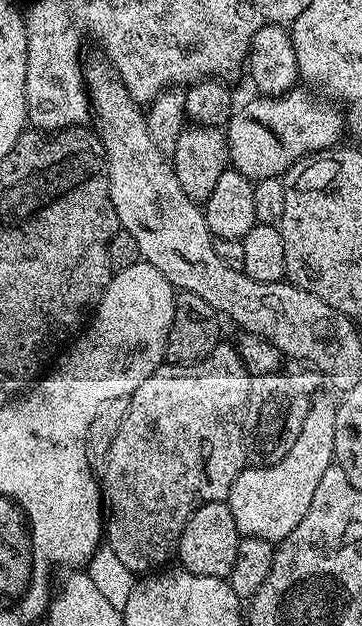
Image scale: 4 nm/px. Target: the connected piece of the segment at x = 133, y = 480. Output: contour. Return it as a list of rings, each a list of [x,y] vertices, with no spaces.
[[[219,343],[202,361],[191,365],[163,363],[128,397],[127,415],[123,415],[111,451],[103,459],[105,478],[102,476],[99,484],[107,510],[104,544],[134,575],[160,570],[164,561],[172,562],[189,516],[203,503],[228,498],[231,483],[247,465],[245,408],[250,391],[251,374],[236,344]]]

